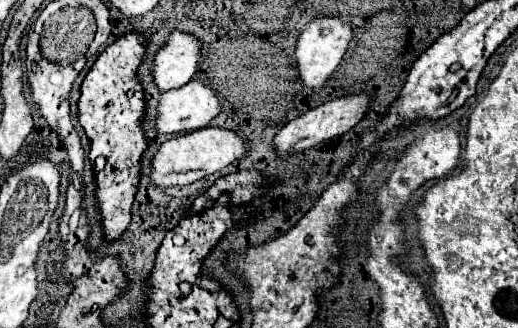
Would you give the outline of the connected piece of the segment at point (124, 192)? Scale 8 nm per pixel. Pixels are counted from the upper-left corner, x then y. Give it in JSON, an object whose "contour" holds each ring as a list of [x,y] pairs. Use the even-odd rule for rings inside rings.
{"contour":[[[126,34],[110,44],[94,62],[80,86],[78,122],[90,140],[88,158],[106,158],[106,166],[96,174],[94,206],[100,212],[100,224],[104,230],[102,244],[110,244],[120,238],[130,220],[132,196],[140,178],[140,156],[148,142],[140,130],[144,114],[144,92],[136,80],[136,68],[144,54],[146,42],[138,34]]]}

